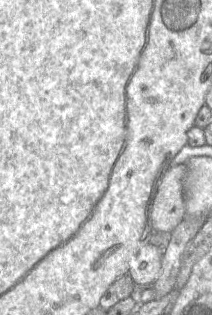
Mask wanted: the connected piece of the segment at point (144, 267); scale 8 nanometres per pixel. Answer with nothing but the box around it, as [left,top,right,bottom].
[128,243,163,286]

